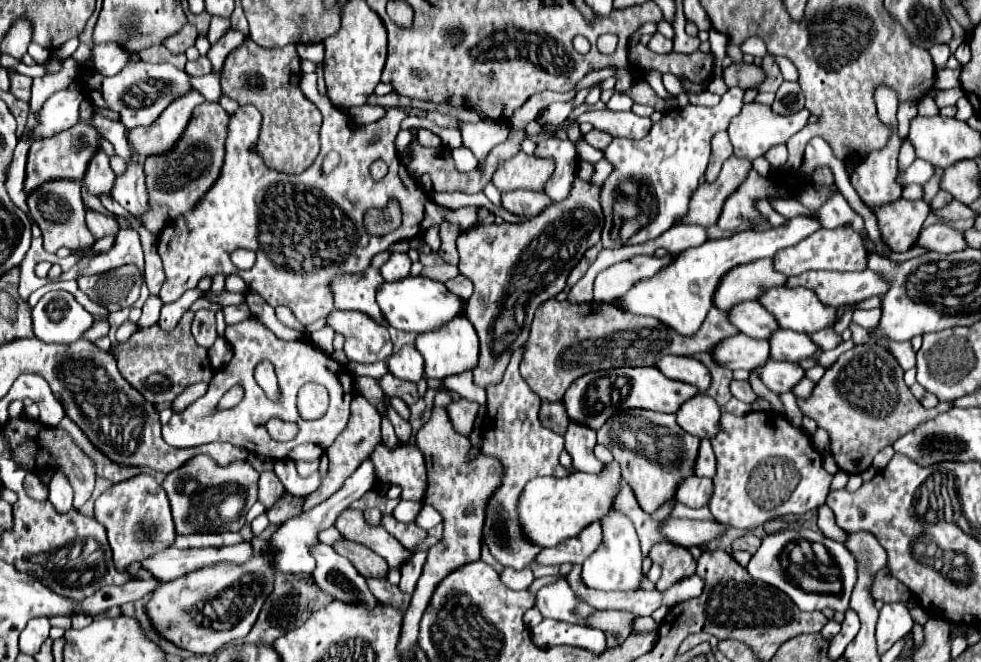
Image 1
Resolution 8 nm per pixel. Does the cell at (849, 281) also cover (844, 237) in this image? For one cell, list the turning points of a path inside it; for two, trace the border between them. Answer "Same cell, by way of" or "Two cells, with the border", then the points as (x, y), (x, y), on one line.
Two cells, with the border (789, 277), (799, 276), (800, 274), (803, 274), (804, 272), (809, 272), (810, 270), (823, 270), (844, 273), (862, 271), (865, 270), (867, 267)

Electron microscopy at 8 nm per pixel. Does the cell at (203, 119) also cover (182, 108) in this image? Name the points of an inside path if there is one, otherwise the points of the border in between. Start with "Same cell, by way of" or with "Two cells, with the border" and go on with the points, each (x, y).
Two cells, with the border (158, 155), (169, 152), (170, 148), (177, 144), (177, 141), (181, 139), (182, 134), (185, 132), (190, 118), (193, 116), (193, 111), (205, 100)

